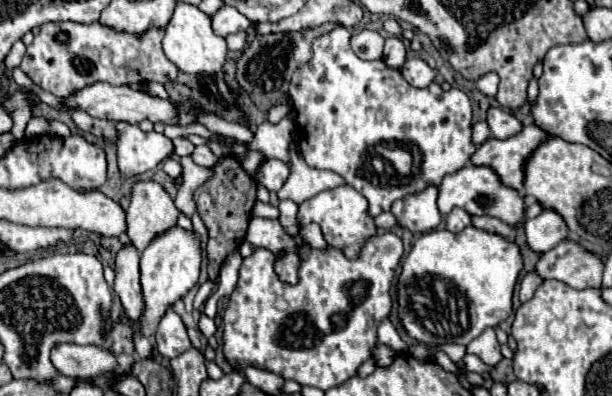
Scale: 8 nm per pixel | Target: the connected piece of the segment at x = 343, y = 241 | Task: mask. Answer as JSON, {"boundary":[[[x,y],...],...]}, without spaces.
{"boundary":[[[341,185],[333,191],[323,191],[321,195],[315,195],[313,199],[307,199],[299,205],[299,213],[297,213],[297,225],[305,227],[309,223],[317,223],[323,231],[325,241],[333,247],[343,251],[343,255],[347,259],[357,259],[361,247],[365,245],[365,241],[373,235],[377,235],[377,225],[373,221],[373,217],[367,211],[367,199],[357,193],[353,187],[349,185]]]}

